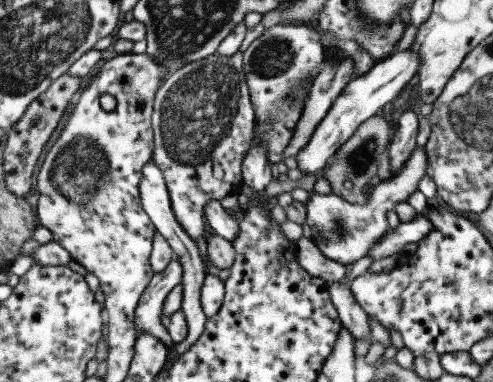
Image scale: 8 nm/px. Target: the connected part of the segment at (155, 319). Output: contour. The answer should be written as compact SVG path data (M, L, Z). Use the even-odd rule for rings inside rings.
M174 256L169 266L161 272L154 273L149 286L145 288L137 308L135 308L135 329L145 331L155 342L164 344L173 350L171 335L161 318L163 304L167 294L181 284L183 278L183 267L179 257Z

